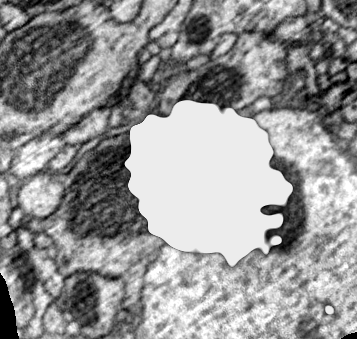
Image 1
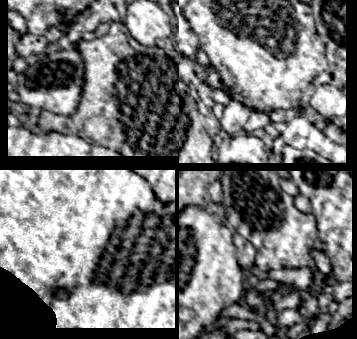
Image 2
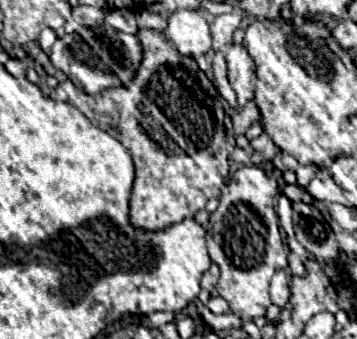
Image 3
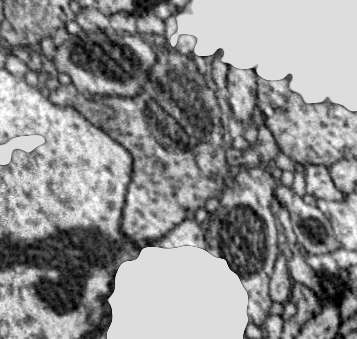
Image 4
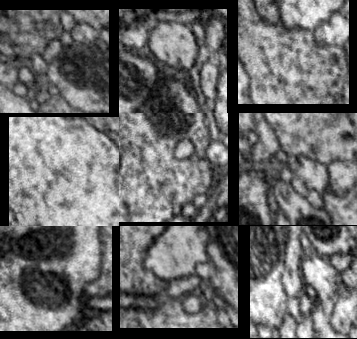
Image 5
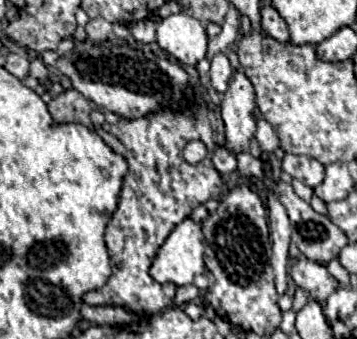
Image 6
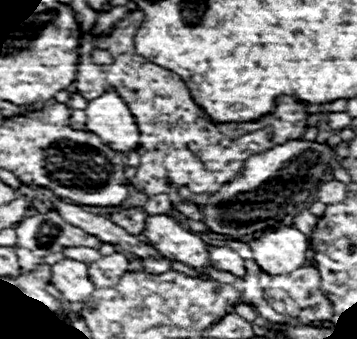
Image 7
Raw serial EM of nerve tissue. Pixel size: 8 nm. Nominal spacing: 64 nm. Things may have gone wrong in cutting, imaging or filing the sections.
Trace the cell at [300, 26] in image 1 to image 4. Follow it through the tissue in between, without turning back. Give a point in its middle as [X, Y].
[281, 281]

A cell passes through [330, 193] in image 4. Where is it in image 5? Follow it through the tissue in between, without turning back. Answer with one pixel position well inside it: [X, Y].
[314, 175]

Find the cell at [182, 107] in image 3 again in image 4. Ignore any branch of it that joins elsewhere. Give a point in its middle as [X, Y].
[173, 128]

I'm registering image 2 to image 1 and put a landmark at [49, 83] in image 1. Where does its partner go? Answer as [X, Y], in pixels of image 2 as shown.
[241, 26]

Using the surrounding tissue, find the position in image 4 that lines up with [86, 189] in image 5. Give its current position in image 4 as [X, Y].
[78, 186]

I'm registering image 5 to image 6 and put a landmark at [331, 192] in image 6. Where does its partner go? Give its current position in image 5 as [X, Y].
[331, 190]

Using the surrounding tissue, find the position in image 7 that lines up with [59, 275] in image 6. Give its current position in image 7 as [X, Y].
[169, 10]

